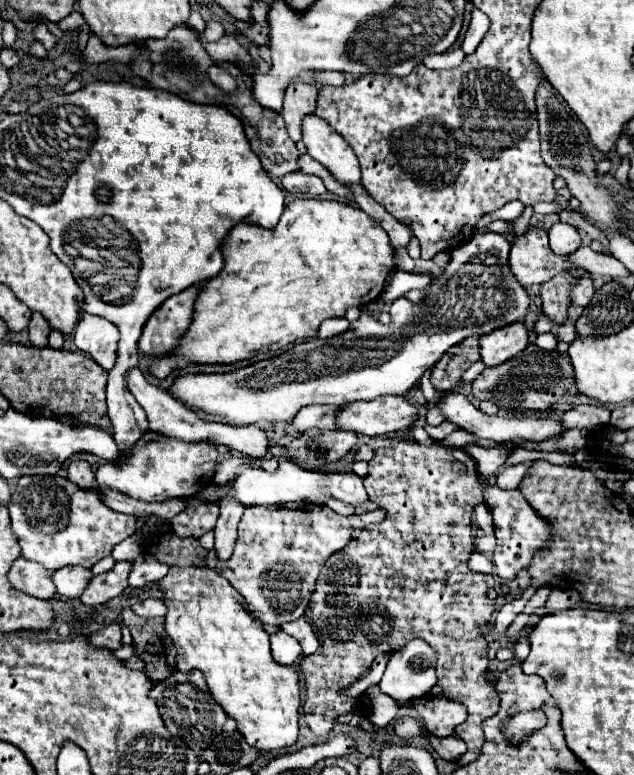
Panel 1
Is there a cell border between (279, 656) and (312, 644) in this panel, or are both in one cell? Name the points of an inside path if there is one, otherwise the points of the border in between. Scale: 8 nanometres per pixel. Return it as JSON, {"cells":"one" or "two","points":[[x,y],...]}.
{"cells":"two","points":[[280,630],[285,631],[288,635],[291,635],[295,640],[298,640],[300,642],[300,645],[302,646],[303,656]]}

